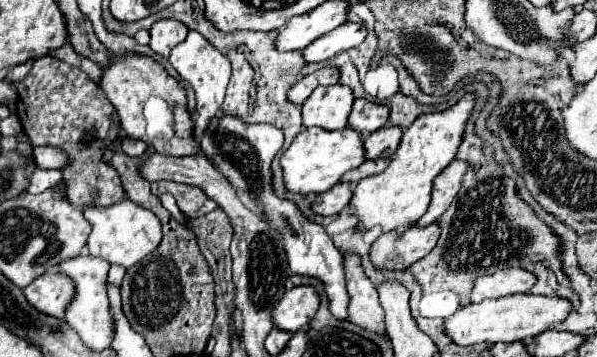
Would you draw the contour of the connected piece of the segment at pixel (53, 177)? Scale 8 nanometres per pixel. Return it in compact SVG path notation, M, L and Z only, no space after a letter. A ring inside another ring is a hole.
M36 166L34 172L28 178L28 182L30 182L28 192L32 192L34 195L40 194L42 190L46 190L50 186L56 186L62 179L62 174L58 170L46 170L46 168Z

